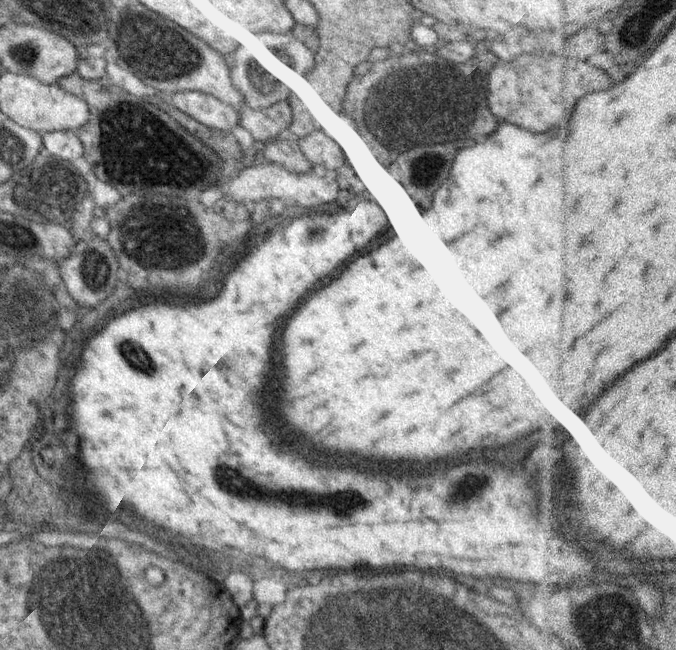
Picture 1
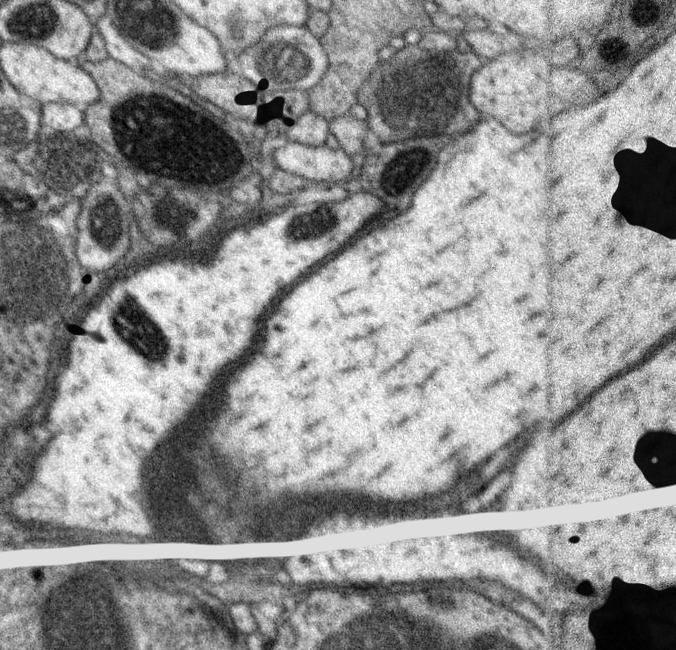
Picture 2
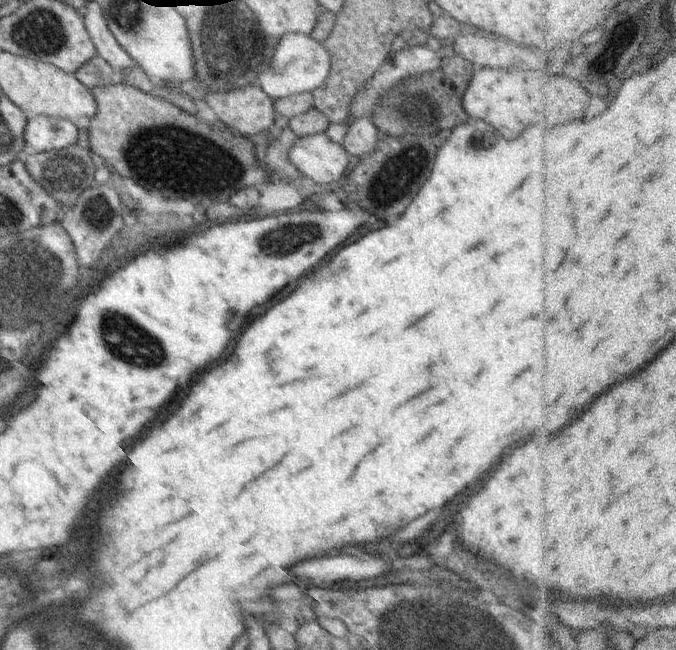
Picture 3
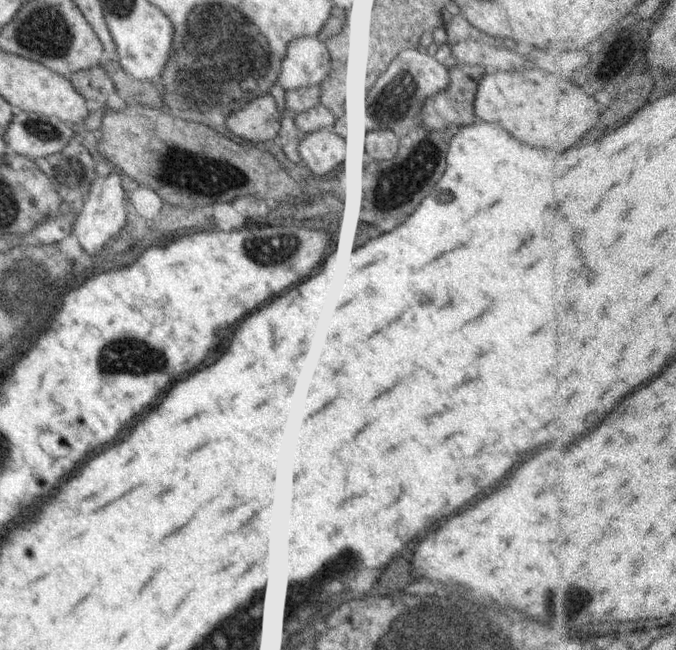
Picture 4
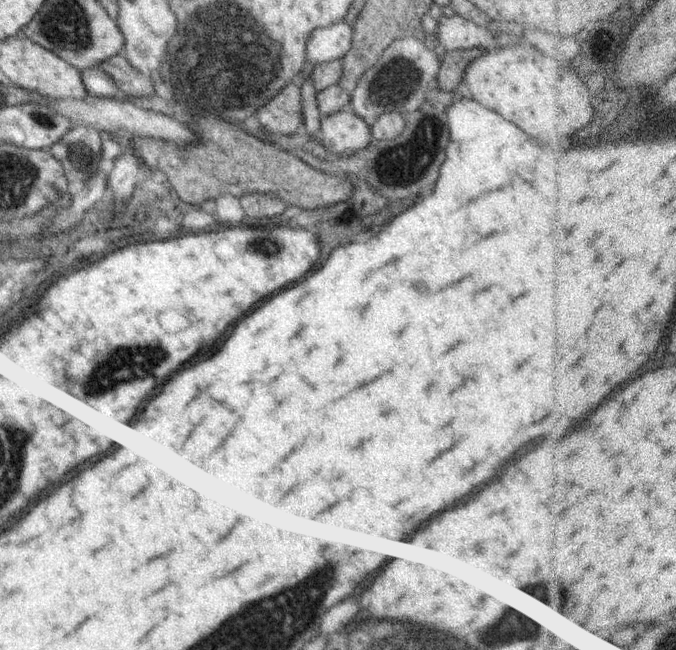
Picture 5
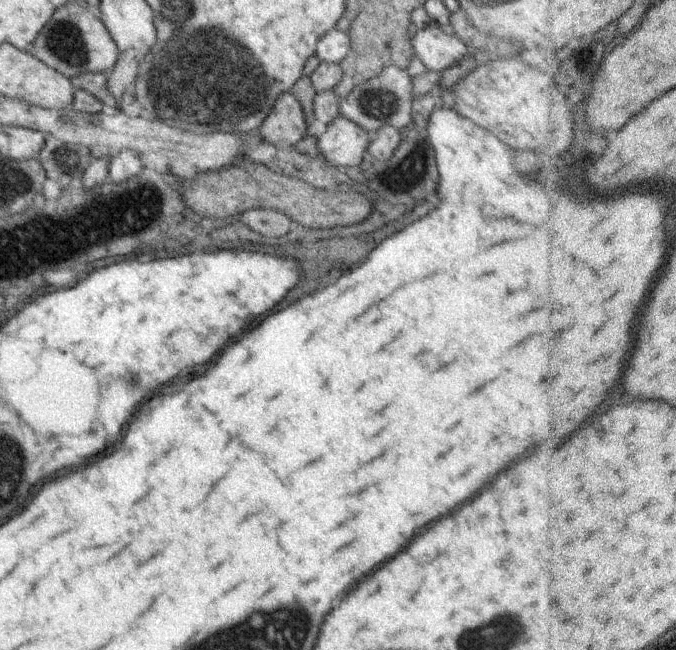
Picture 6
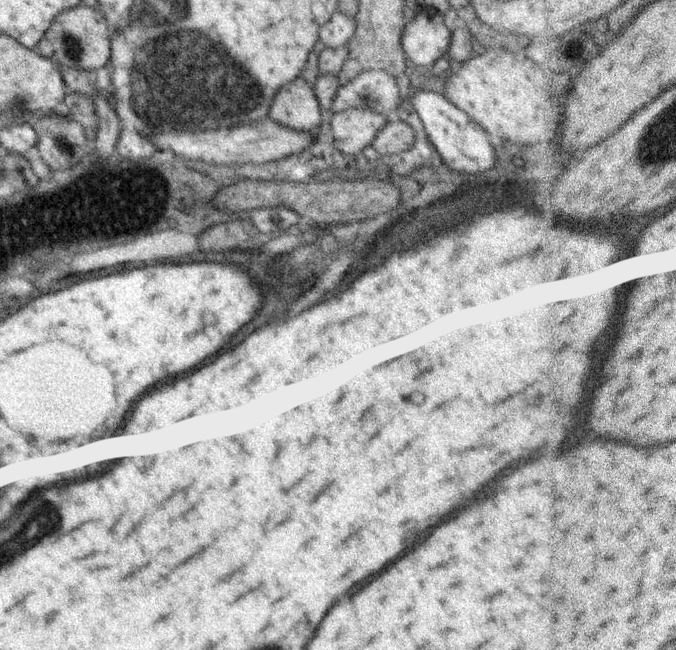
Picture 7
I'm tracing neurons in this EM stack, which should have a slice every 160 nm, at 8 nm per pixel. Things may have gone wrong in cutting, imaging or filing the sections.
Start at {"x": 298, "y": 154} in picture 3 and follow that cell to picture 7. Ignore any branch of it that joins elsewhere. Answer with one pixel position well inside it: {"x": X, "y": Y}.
{"x": 353, "y": 129}

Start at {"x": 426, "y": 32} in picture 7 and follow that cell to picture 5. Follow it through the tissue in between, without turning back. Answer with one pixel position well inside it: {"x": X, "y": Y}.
{"x": 457, "y": 35}

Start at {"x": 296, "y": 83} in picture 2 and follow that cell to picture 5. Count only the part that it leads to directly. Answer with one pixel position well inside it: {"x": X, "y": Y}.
{"x": 325, "y": 46}

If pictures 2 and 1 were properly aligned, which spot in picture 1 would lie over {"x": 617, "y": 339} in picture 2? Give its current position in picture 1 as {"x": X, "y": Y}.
{"x": 630, "y": 334}

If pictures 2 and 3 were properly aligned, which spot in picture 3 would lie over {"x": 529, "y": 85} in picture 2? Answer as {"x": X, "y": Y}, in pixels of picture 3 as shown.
{"x": 524, "y": 92}

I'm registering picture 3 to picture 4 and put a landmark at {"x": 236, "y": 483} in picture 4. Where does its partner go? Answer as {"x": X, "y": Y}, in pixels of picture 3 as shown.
{"x": 238, "y": 480}

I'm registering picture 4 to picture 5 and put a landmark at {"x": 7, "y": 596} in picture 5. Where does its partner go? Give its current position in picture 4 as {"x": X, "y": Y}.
{"x": 2, "y": 587}

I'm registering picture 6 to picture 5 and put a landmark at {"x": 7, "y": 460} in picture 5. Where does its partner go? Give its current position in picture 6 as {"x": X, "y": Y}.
{"x": 10, "y": 454}

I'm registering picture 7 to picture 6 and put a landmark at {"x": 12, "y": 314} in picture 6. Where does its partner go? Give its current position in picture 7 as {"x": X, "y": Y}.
{"x": 10, "y": 309}

